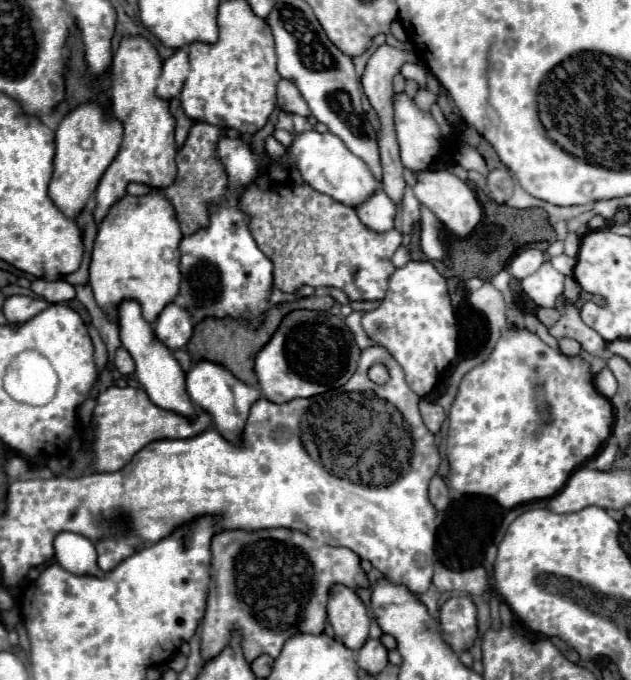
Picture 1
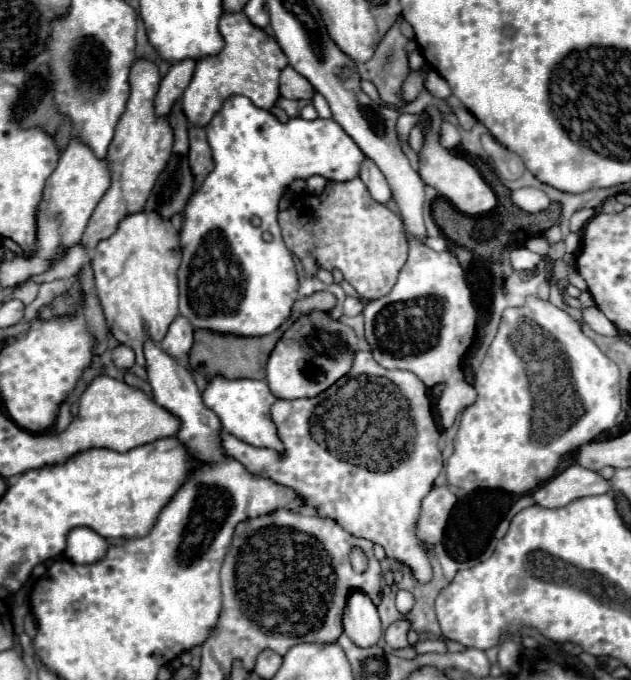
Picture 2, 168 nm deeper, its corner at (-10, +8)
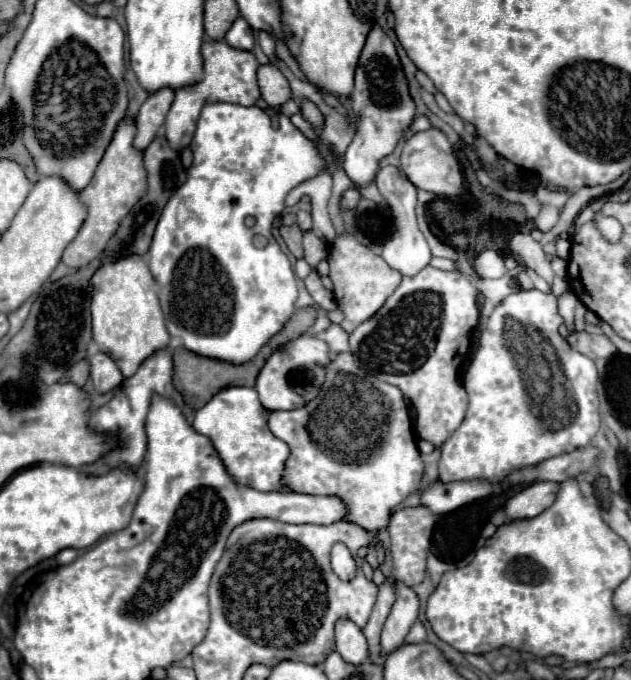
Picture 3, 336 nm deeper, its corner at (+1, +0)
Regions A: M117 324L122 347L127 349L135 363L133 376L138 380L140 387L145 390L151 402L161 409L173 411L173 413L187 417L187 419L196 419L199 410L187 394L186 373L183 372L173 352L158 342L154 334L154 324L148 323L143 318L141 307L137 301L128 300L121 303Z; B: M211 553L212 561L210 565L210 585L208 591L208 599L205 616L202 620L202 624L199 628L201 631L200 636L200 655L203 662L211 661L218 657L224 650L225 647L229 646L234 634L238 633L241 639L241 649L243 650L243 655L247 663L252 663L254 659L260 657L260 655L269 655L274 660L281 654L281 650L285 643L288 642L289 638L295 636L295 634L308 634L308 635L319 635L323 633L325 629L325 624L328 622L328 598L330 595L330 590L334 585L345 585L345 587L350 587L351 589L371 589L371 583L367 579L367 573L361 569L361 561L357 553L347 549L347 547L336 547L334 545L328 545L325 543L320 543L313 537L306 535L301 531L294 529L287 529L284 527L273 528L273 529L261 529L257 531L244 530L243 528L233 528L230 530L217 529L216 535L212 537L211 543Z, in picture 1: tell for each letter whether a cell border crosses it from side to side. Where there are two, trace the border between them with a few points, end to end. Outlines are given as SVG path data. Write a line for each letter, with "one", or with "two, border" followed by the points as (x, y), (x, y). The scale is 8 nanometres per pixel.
A: one
B: one

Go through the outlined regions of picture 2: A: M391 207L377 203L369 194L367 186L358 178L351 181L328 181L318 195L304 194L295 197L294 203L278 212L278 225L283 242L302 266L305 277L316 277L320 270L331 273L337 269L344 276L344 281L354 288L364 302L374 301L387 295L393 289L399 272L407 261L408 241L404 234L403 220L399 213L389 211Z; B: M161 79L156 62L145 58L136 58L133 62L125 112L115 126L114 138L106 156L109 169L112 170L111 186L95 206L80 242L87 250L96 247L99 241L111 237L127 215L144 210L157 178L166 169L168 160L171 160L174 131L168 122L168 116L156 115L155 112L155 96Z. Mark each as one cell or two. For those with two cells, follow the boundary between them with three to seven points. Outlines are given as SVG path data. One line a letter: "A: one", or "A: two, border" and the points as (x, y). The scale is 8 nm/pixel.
A: one
B: one

